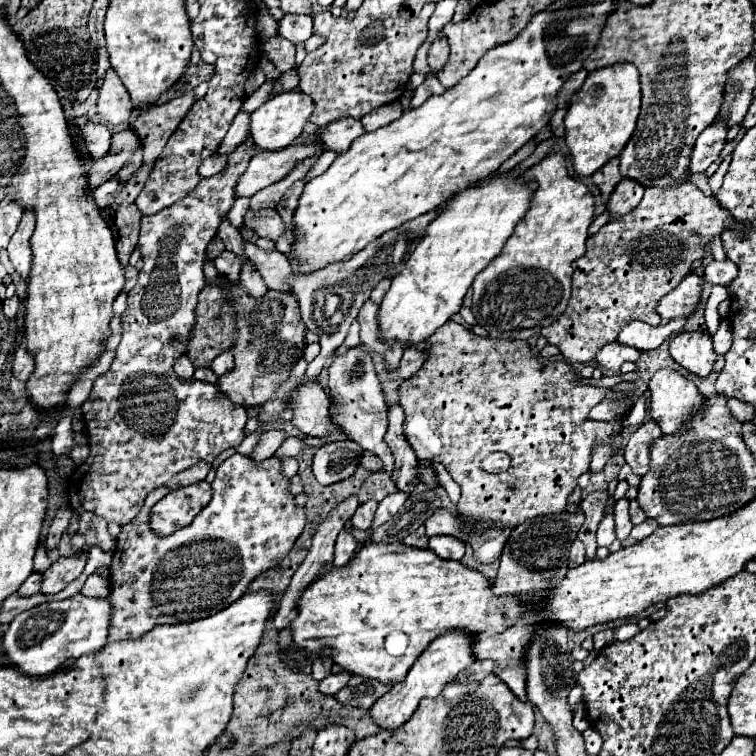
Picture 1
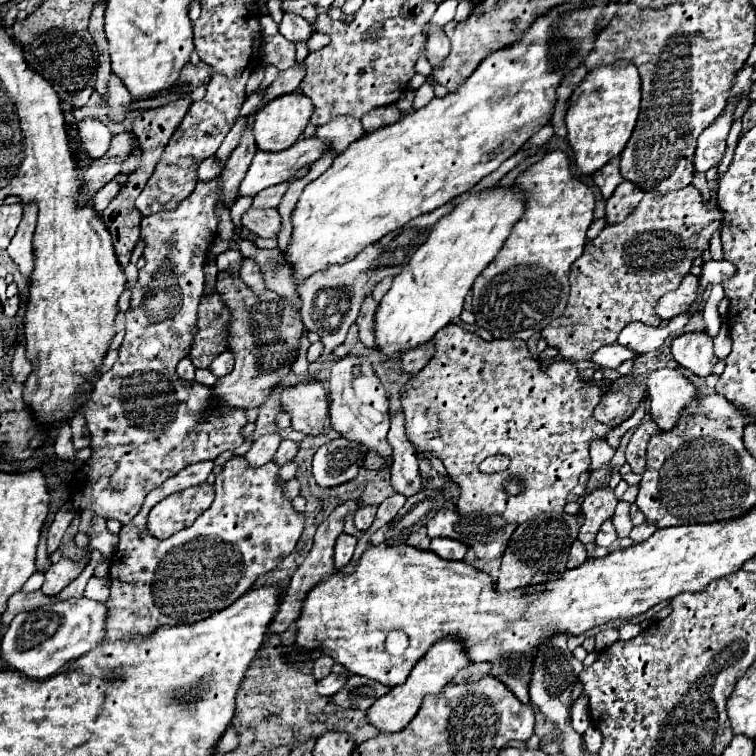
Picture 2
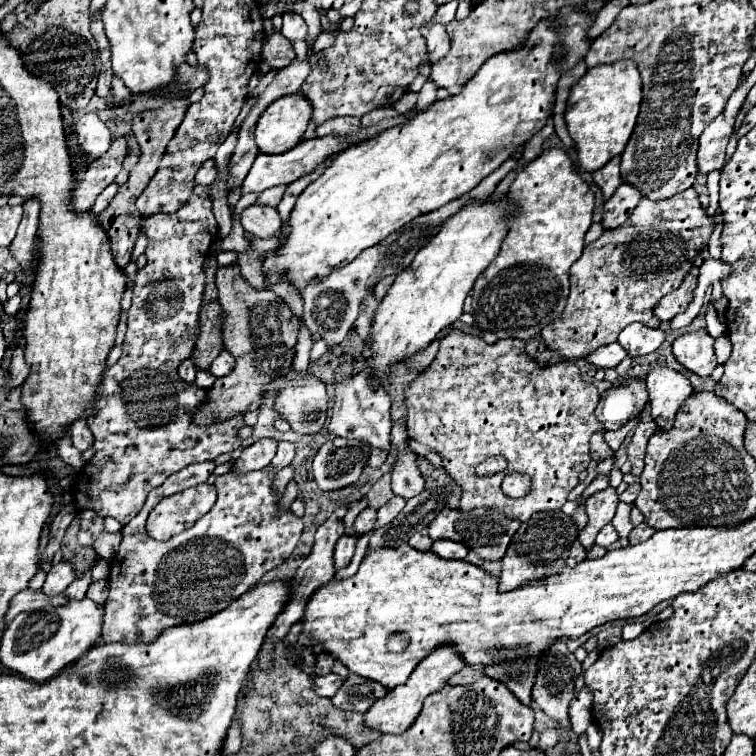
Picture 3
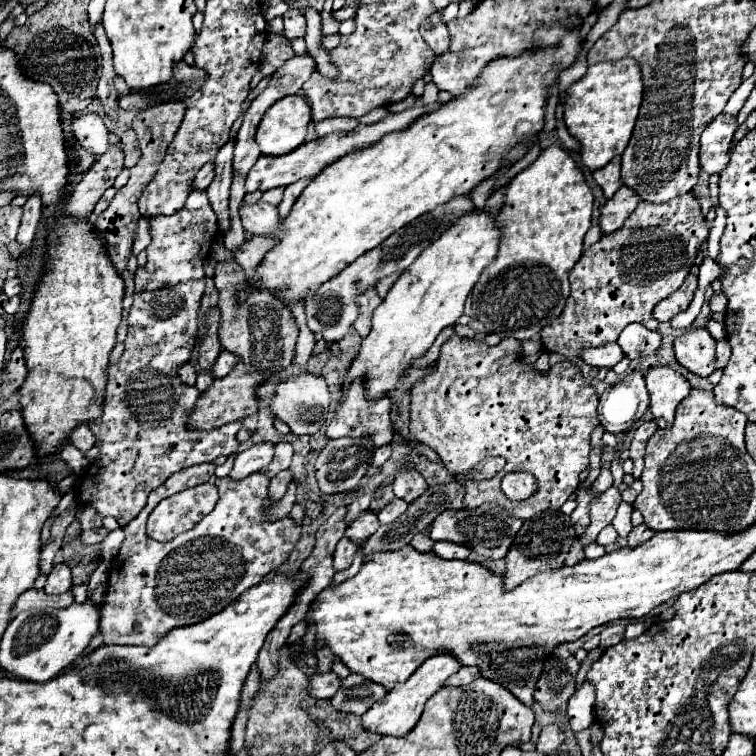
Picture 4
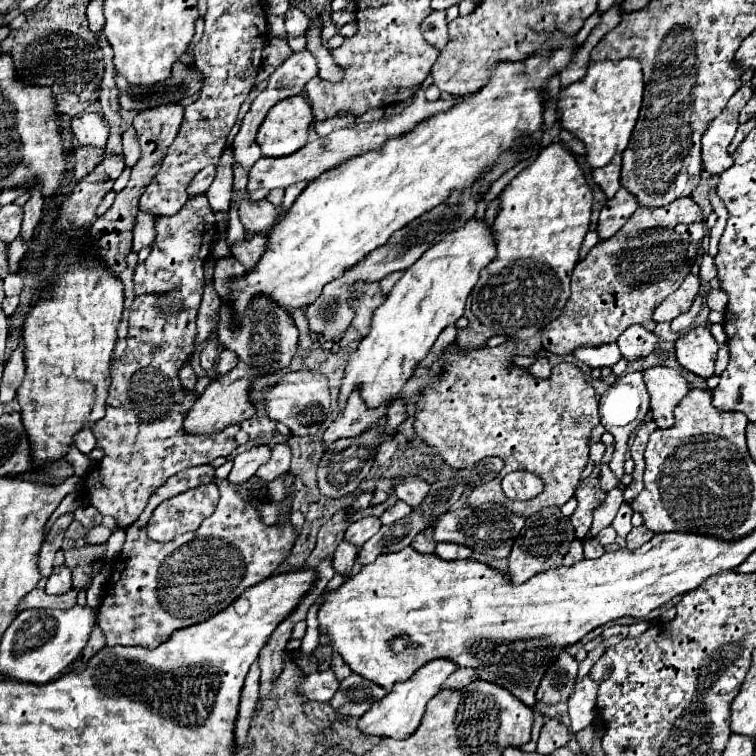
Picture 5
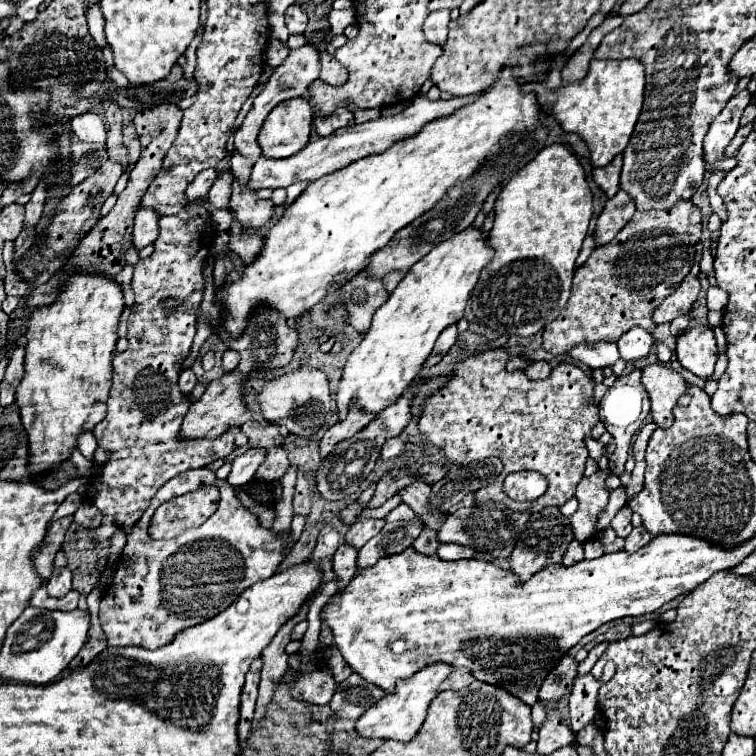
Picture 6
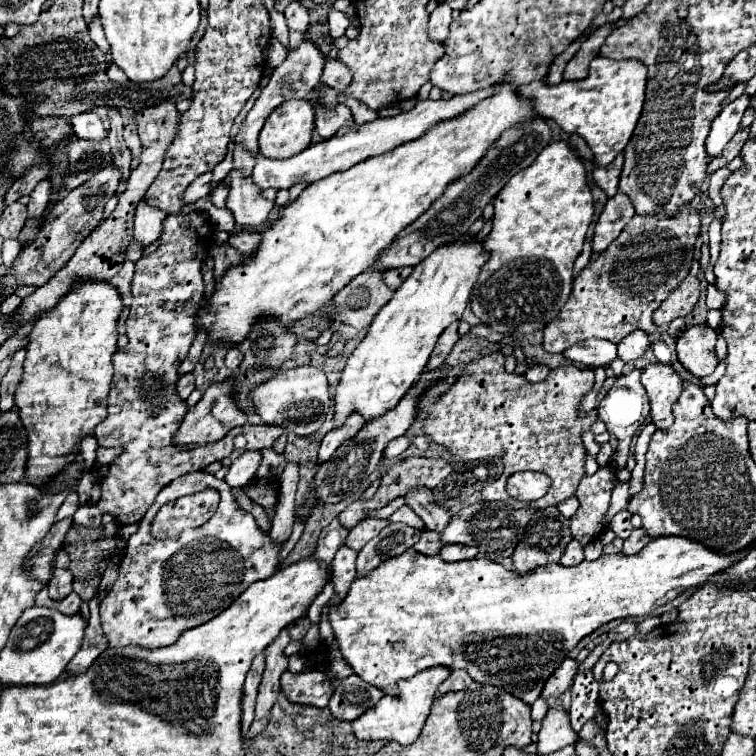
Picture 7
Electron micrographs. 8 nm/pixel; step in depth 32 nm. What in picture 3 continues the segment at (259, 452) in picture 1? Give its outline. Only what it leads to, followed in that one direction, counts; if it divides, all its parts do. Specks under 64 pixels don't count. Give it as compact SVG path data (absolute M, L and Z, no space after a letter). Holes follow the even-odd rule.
M260 438L260 440L256 440L236 460L236 470L238 472L250 472L250 470L258 470L258 468L268 466L272 462L274 454L276 454L276 448L278 448L276 438Z

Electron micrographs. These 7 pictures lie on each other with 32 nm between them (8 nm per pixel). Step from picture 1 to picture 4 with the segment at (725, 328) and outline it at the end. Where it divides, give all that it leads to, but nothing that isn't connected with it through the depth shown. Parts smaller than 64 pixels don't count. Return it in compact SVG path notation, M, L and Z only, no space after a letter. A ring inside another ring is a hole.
M728 338L716 342L716 358L718 358L716 366L724 368L726 362L728 362L728 358L730 358L730 342L728 342Z

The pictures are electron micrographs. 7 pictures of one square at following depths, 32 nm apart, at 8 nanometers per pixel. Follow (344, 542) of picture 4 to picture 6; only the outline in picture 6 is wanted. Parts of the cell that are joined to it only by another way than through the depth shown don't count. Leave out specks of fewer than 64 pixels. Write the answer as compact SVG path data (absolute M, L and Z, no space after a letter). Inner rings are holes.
M342 544L336 554L334 554L334 560L332 560L332 568L334 568L334 574L340 578L340 588L344 588L352 576L356 574L356 556L358 556L358 550L356 548L348 548L348 544Z

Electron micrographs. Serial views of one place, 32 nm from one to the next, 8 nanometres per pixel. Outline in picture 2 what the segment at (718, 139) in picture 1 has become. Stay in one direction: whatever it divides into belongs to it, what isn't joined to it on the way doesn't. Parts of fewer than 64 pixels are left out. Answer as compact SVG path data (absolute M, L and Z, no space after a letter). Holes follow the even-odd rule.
M732 108L720 114L698 138L698 146L694 152L694 170L706 172L712 166L718 166L724 150L726 150L726 136L732 126Z

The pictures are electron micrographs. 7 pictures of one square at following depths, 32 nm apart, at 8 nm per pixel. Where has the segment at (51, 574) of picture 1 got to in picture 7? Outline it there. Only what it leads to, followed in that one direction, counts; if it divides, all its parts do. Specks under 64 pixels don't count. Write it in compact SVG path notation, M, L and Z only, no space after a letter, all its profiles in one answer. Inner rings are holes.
M56 568L52 580L48 582L48 592L50 592L50 598L54 600L66 598L68 592L72 592L72 572Z

